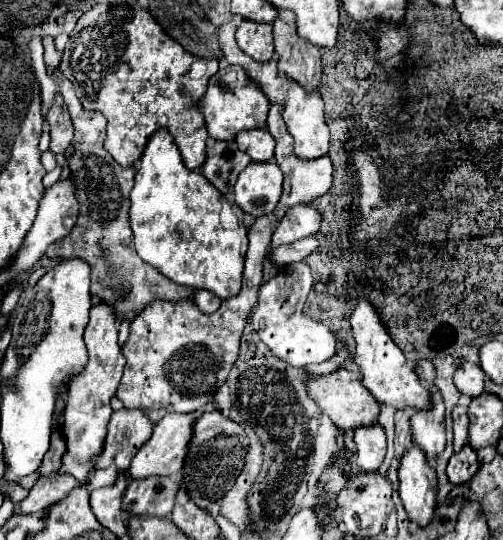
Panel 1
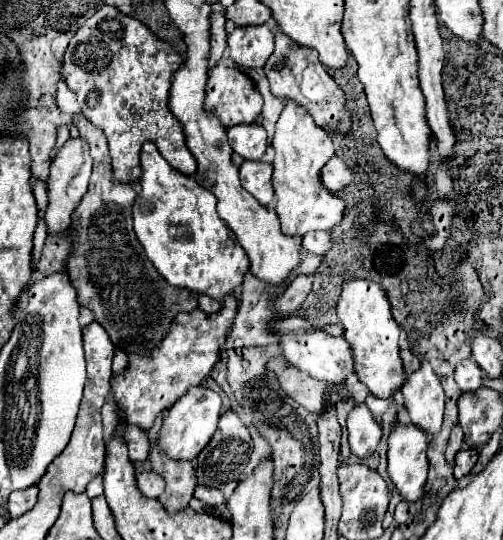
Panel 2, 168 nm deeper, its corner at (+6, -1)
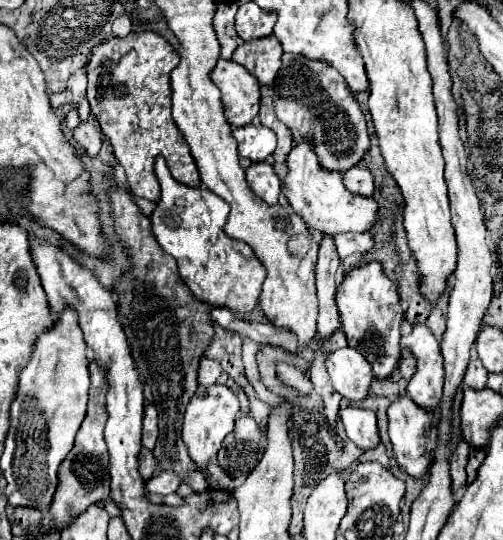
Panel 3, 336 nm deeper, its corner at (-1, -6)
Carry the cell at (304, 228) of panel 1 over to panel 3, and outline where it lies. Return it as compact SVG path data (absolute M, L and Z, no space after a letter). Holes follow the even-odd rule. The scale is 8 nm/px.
M310 142L294 144L286 158L286 166L288 172L282 180L282 194L308 228L314 228L324 236L332 236L340 232L366 232L374 224L378 204L372 198L350 194L344 188L342 176L338 172L320 166L314 146Z

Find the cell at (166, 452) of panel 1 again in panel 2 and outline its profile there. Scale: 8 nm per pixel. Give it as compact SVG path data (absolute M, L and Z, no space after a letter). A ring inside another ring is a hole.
M203 385L189 387L187 393L171 407L169 415L163 421L161 439L159 439L161 449L165 449L165 453L171 455L173 459L195 459L197 453L201 453L201 449L211 441L217 429L221 407L223 401L217 391Z

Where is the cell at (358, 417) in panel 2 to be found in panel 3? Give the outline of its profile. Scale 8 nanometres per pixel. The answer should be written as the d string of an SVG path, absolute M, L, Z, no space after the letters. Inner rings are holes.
M342 408L340 418L346 428L346 436L360 448L360 450L372 450L380 444L378 426L376 426L376 414L372 410L364 408Z

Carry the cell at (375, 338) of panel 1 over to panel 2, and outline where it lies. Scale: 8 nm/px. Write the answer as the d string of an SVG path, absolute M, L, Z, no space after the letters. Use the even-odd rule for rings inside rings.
M349 279L337 301L337 317L343 325L343 337L351 343L355 373L375 397L389 399L405 383L405 371L399 357L399 325L391 315L387 291L371 279Z

